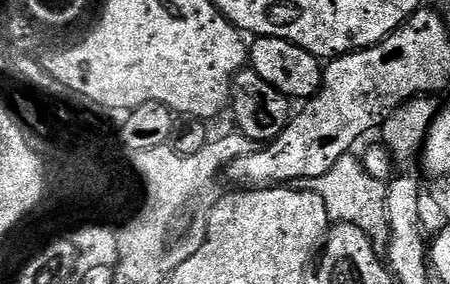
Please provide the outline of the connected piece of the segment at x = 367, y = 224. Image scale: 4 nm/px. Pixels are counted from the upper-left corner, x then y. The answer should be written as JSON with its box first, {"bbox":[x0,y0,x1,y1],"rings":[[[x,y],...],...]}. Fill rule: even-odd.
{"bbox":[311,153,389,256],"rings":[[[352,153],[345,154],[323,176],[312,179],[311,189],[323,196],[323,204],[327,208],[330,219],[342,227],[359,228],[373,242],[375,252],[381,256],[389,249],[389,217],[387,216],[387,196],[389,187],[386,183],[375,180],[371,172],[367,172],[364,161],[360,157],[353,158]]]}

